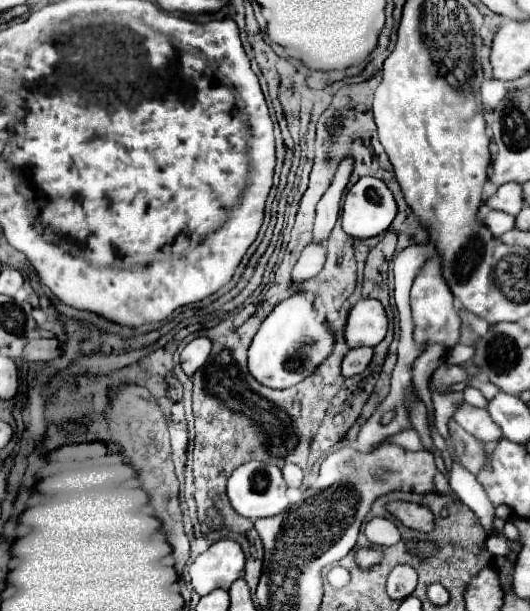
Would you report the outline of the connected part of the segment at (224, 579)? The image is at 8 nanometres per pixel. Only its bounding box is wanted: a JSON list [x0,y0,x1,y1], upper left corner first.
[190,539,244,595]

